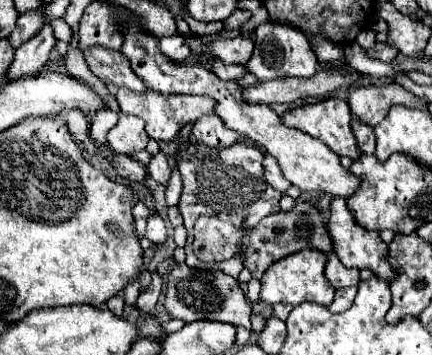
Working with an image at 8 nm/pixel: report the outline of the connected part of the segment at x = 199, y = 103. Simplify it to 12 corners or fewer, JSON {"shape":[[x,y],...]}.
{"shape":[[119,88],[123,114],[171,142],[215,102],[203,96]]}

